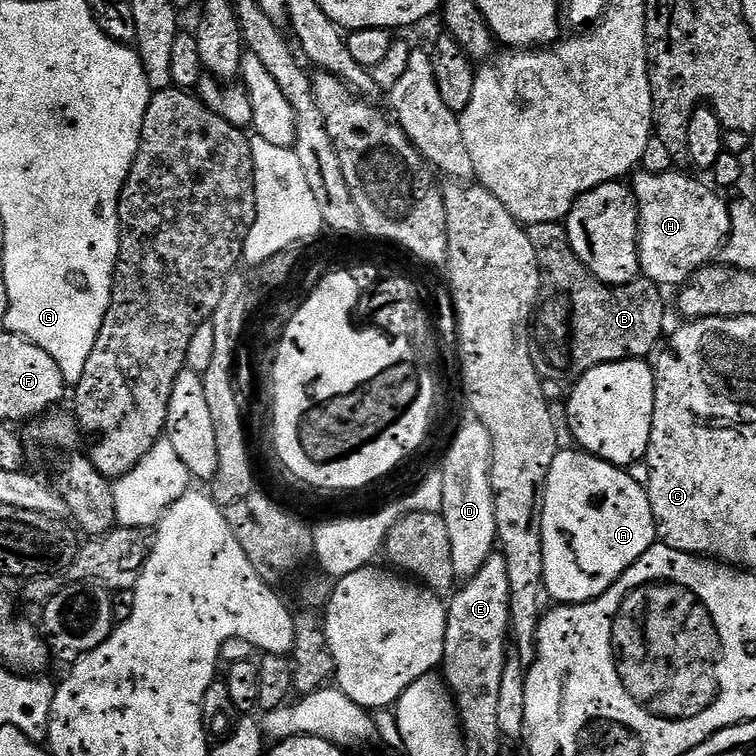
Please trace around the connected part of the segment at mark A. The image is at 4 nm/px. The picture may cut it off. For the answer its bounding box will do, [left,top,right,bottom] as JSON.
[542,450,657,605]

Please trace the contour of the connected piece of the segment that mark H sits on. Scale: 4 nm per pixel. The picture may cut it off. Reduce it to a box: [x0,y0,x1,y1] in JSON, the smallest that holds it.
[630,170,731,286]

